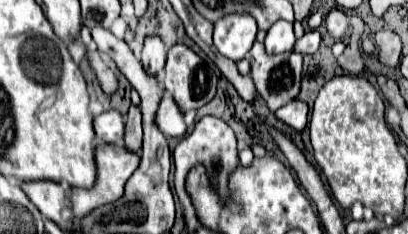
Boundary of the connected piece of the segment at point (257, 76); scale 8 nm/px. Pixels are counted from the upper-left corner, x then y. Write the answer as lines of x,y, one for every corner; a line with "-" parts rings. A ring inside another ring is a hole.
255,41
251,49
251,77
259,95
267,101
271,111
293,101
299,93
303,55
289,51
269,55
265,45

